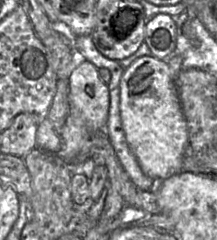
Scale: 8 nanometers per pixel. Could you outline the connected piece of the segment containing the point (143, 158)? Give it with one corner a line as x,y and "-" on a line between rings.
152,55
136,59
124,69
119,89
122,127
142,172
154,180
165,180
183,171
187,123
167,60

